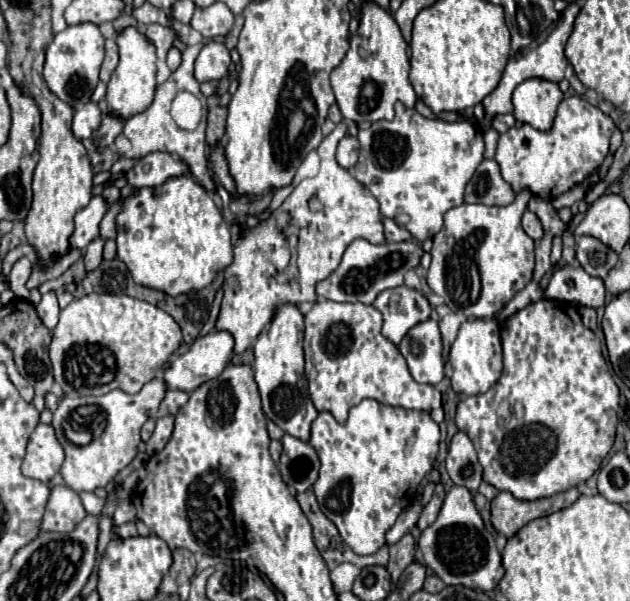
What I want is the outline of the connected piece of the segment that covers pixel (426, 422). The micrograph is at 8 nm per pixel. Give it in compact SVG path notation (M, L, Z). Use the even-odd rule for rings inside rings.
M374 399L352 407L344 425L330 413L318 413L310 439L322 463L314 493L322 513L338 527L354 553L372 555L384 545L384 533L414 503L418 483L430 473L438 441L440 429L428 413L388 407Z

